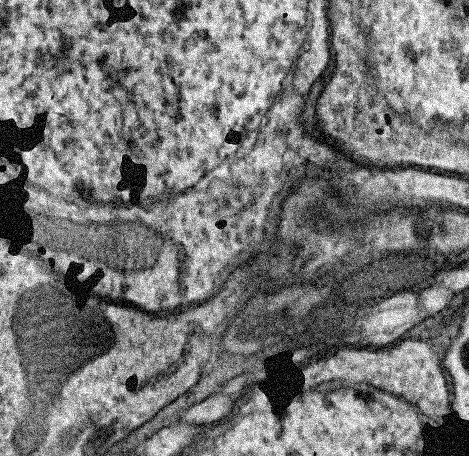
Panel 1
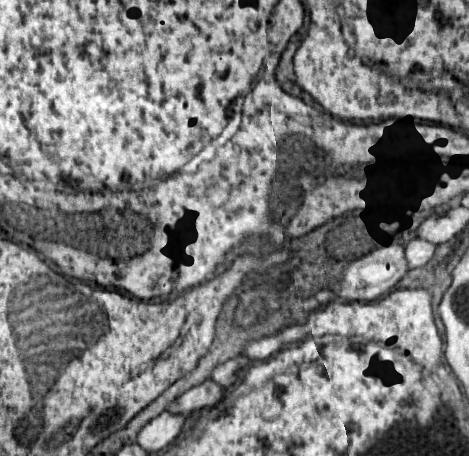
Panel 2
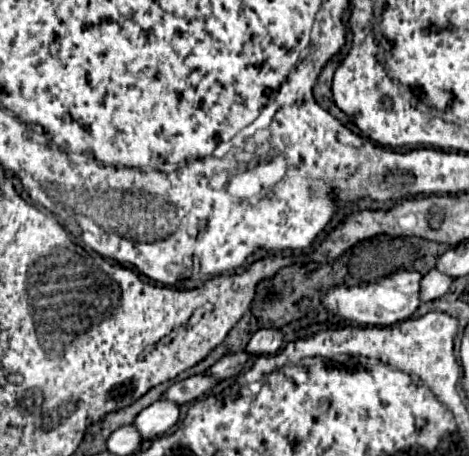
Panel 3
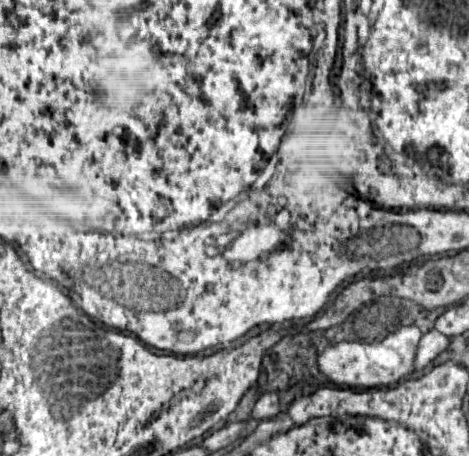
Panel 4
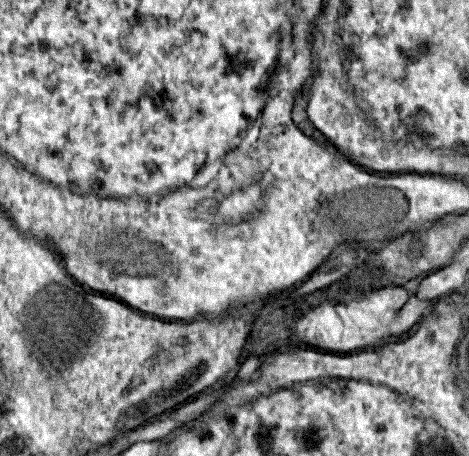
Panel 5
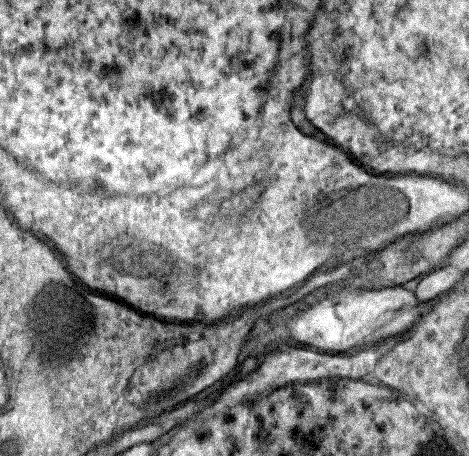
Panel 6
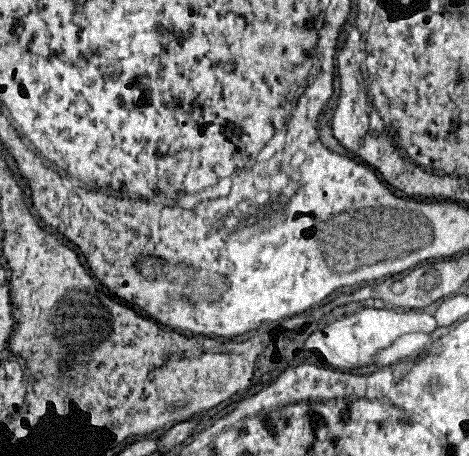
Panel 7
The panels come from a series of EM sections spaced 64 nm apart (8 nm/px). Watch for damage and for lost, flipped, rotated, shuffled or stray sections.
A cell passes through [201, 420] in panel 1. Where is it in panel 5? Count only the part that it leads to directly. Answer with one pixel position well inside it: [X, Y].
[156, 432]

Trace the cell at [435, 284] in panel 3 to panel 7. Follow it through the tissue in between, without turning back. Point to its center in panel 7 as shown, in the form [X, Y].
[414, 343]

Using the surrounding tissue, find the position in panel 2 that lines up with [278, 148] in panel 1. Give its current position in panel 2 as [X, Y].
[263, 127]

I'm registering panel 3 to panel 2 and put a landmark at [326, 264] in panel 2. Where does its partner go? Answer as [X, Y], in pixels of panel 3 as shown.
[348, 284]

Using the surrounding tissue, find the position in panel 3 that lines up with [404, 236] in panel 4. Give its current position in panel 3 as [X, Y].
[405, 176]

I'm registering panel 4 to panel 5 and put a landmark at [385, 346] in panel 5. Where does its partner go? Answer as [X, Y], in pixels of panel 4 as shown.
[400, 383]

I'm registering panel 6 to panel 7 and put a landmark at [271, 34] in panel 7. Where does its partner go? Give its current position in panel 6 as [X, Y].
[237, 19]

